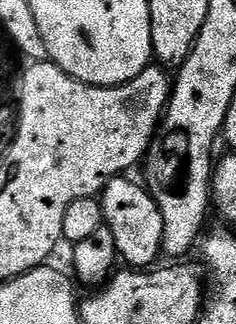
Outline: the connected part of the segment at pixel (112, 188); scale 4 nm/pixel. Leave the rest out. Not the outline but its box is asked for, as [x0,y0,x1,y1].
[98,175,162,270]

